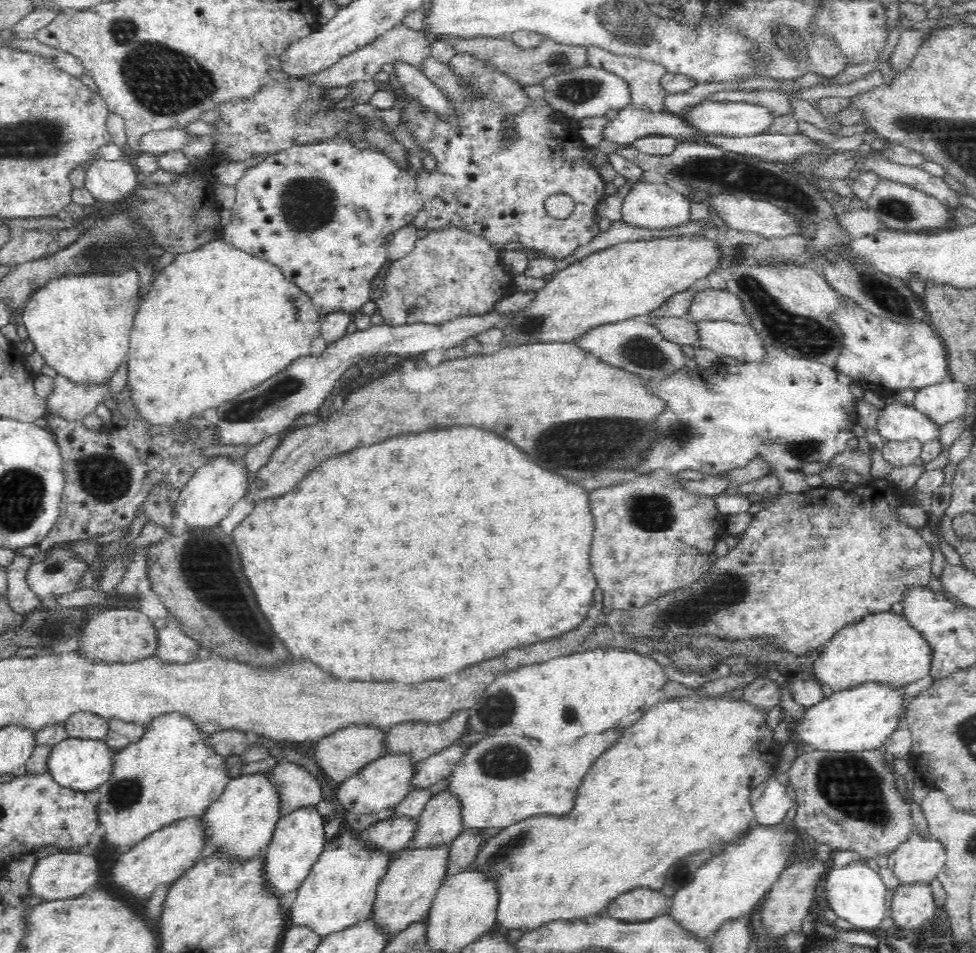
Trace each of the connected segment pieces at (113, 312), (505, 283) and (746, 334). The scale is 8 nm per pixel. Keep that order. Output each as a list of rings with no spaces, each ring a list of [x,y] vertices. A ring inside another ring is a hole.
[[[136,270],[122,272],[80,272],[52,277],[44,286],[35,288],[23,304],[22,324],[46,364],[76,382],[96,382],[112,377],[128,352],[130,334],[136,318],[136,300],[140,276]]]
[[[458,223],[430,230],[427,236],[418,238],[410,254],[392,262],[384,284],[384,292],[375,303],[386,319],[385,324],[392,327],[441,325],[453,318],[481,315],[494,311],[498,302],[519,291],[513,288],[512,276],[508,272],[504,274],[500,266],[500,248],[468,227],[458,226]]]
[[[687,320],[692,321],[697,344],[702,348],[741,361],[756,362],[763,358],[762,339],[751,325],[740,326],[723,320]]]

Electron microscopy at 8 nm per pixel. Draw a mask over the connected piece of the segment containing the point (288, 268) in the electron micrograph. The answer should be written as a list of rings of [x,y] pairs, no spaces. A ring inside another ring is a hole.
[[[342,140],[324,142],[324,144],[316,146],[296,146],[293,149],[274,154],[274,156],[265,157],[262,163],[251,167],[244,174],[244,178],[236,183],[235,188],[237,194],[231,208],[232,220],[223,230],[223,239],[240,250],[277,266],[288,280],[298,285],[311,298],[312,304],[321,316],[336,311],[353,312],[370,300],[370,292],[372,292],[370,283],[374,281],[376,274],[382,270],[382,266],[389,259],[388,239],[398,229],[411,225],[424,202],[422,194],[417,190],[414,177],[406,170],[398,168],[389,158],[373,150],[356,150],[352,148],[351,144]]]

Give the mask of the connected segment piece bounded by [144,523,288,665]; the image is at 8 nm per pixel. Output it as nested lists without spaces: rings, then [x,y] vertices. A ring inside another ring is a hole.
[[[219,523],[210,526],[195,526],[184,530],[182,534],[166,535],[164,540],[158,540],[158,542],[152,543],[146,547],[146,556],[144,556],[144,559],[146,559],[145,569],[147,578],[150,579],[152,592],[155,592],[166,606],[167,610],[174,614],[175,619],[182,624],[182,629],[184,629],[188,635],[192,635],[194,639],[200,641],[200,645],[205,649],[205,653],[220,654],[224,657],[238,659],[242,662],[254,663],[257,665],[277,665],[278,663],[282,663],[282,660],[288,658],[285,644],[277,637],[277,634],[272,630],[270,623],[266,622],[268,618],[266,618],[266,615],[262,614],[262,610],[258,608],[256,594],[254,594],[252,586],[248,584],[248,578],[246,578],[246,574],[244,574],[242,560],[240,560],[240,550],[236,548],[236,543],[234,542],[232,534],[226,533]]]

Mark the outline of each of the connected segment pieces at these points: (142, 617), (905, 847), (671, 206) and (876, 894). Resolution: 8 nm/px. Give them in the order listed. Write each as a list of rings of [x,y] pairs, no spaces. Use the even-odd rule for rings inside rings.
[[[138,609],[94,610],[84,630],[78,634],[78,640],[82,642],[79,649],[96,659],[134,662],[156,654],[160,648],[158,632],[154,621]]]
[[[914,828],[888,855],[888,866],[900,877],[902,883],[930,883],[937,878],[946,863],[946,847],[942,839],[930,832],[923,835]]]
[[[638,181],[623,196],[621,219],[647,229],[684,225],[690,222],[689,202],[666,184]]]
[[[865,860],[853,861],[841,868],[832,868],[826,877],[826,903],[838,917],[844,918],[854,925],[855,930],[877,930],[887,916],[886,896],[888,889],[876,868],[868,867]]]

